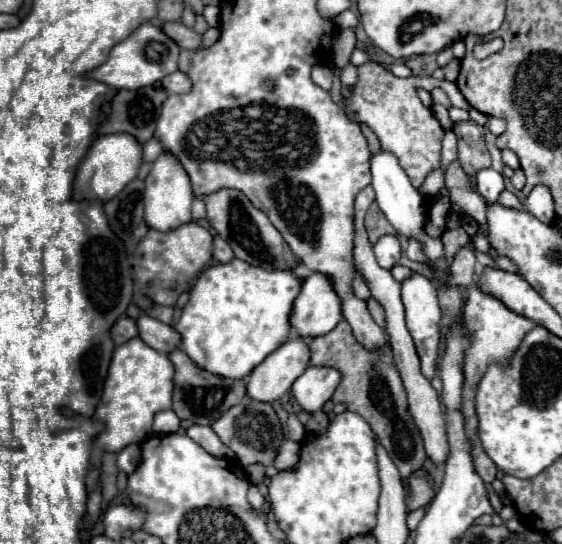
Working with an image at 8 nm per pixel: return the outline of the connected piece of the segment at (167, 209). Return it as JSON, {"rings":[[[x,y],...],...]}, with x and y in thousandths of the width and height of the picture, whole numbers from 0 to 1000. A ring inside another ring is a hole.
{"rings":[[[286,281],[283,292],[269,303],[269,314],[258,329],[258,355],[254,355],[254,377],[258,377],[258,410],[262,417],[276,425],[308,425],[311,417],[322,417],[326,410],[340,406],[340,369],[343,369],[340,336],[333,329],[333,318],[304,285]]]}

